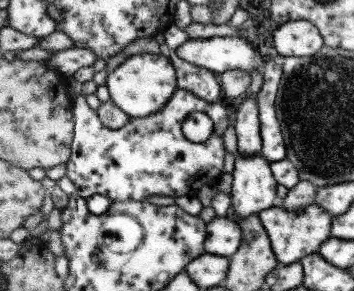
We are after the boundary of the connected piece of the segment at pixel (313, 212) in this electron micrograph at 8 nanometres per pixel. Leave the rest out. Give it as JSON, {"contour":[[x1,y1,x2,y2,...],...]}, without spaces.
{"contour":[[278,202,258,213,257,216,267,231,279,264,289,265,300,261,304,256,317,252,321,244,332,236,330,228,334,218,329,214,330,212,315,203,297,211,287,211]]}

